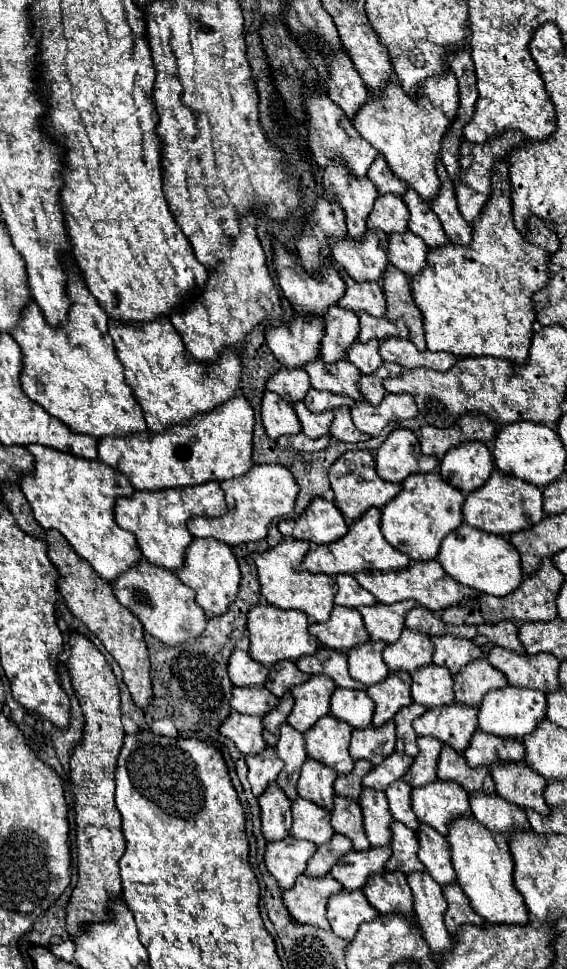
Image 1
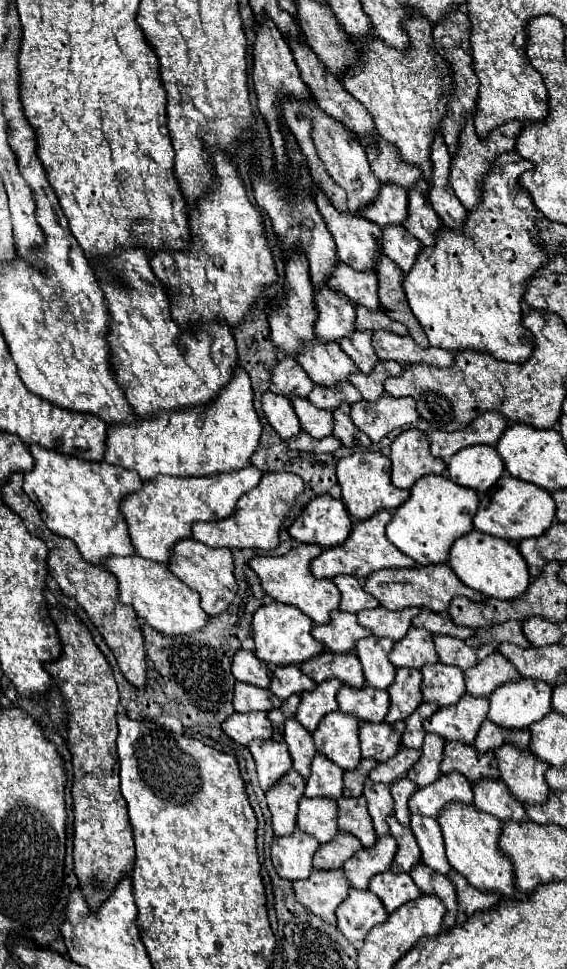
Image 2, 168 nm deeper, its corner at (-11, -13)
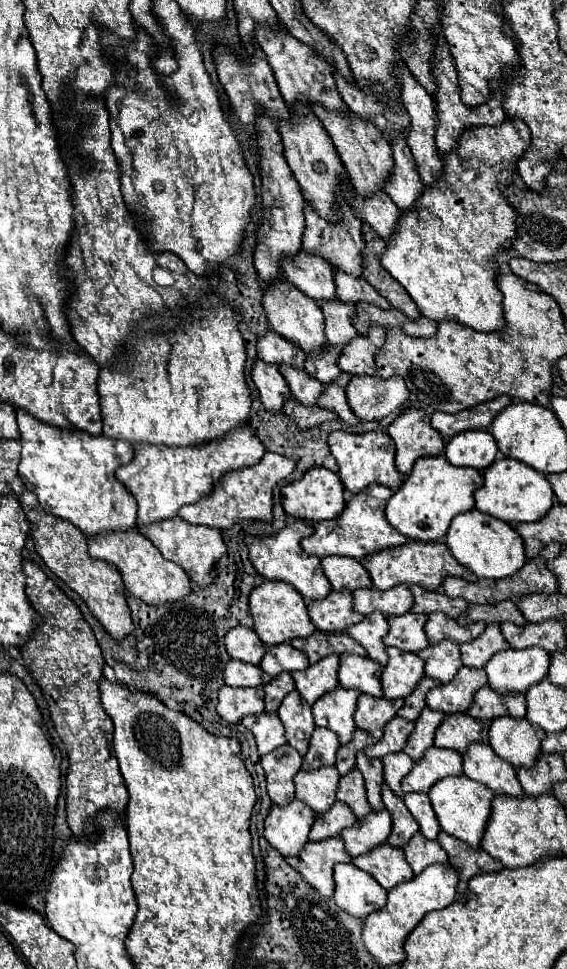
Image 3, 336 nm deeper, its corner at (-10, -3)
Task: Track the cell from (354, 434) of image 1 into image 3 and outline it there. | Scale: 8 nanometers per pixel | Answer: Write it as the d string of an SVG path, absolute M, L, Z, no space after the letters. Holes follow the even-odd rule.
M336 381L324 385L322 395L318 397L318 405L324 407L324 409L336 411L338 417L340 417L342 421L346 421L346 423L358 423L358 417L354 415L354 411L350 409L350 405L348 405L348 401L346 401L344 389L342 389Z

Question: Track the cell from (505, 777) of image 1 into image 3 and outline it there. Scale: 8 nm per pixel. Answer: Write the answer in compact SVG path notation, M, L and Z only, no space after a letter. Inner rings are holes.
M510 715L494 717L488 743L494 753L508 763L518 767L532 767L536 757L540 755L540 741L544 739L542 727L534 727L526 717L516 719Z

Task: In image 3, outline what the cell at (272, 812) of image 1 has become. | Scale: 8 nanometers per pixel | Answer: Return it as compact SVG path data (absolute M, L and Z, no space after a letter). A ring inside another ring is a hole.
M286 743L276 751L260 757L260 765L266 773L270 799L278 805L286 805L288 801L292 801L294 797L292 777L296 775L296 771L300 771L302 765L300 753Z

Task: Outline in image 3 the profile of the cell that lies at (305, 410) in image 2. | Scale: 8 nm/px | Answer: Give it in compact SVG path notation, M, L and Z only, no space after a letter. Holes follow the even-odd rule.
M286 363L280 365L280 373L286 377L292 395L304 403L304 405L314 405L318 399L318 393L322 393L322 383L318 379L314 379L312 375L308 375L306 371L298 369L298 367L290 367Z

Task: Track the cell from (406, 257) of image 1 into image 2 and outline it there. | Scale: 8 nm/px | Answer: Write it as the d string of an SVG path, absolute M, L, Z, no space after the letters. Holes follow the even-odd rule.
M391 227L391 229L383 229L383 239L381 239L381 245L383 245L383 253L403 271L407 273L417 255L421 253L423 245L419 239L411 237L411 233L407 233L405 227Z

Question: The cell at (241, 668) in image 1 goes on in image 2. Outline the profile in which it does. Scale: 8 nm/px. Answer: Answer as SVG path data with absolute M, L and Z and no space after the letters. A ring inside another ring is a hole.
M237 651L233 657L233 675L237 681L267 689L271 683L271 671L267 665L263 665L263 661L259 661L251 651Z

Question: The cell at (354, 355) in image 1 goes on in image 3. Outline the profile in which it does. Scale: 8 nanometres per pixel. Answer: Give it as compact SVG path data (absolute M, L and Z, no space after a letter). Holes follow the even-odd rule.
M330 299L330 301L324 301L320 307L324 313L324 333L326 333L328 343L344 347L350 339L358 335L350 323L352 313L356 311L352 303Z

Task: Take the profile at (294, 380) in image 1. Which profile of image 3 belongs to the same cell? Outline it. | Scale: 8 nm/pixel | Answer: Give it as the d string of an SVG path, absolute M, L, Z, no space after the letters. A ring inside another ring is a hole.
M272 329L258 339L256 349L258 349L258 357L266 363L274 363L274 365L290 363L294 367L304 367L304 359L306 359L304 351L294 343L290 343L288 339L282 339L282 335L278 335Z

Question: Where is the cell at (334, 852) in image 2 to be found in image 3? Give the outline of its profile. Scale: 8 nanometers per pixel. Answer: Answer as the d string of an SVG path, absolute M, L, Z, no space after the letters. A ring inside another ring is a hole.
M334 801L334 805L326 811L326 815L316 815L310 831L310 841L336 837L344 827L352 827L354 823L356 823L356 815L352 813L352 809L346 803Z

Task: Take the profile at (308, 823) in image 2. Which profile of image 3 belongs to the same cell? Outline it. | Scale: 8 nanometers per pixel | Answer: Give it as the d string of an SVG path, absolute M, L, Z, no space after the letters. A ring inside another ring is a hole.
M334 765L316 771L298 771L294 777L296 797L312 807L314 813L326 813L336 801L340 773Z

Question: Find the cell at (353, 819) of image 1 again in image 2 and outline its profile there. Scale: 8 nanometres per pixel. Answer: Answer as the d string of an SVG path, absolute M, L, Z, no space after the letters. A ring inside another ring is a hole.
M365 797L357 799L339 799L339 831L355 835L365 849L371 849L377 843L375 831L373 831L373 821L367 811Z

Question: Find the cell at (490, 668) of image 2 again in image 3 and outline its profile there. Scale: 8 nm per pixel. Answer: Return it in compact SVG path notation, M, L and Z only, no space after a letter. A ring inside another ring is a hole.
M490 623L480 637L476 637L476 639L460 645L462 663L468 665L468 667L482 669L494 653L504 651L508 647L510 645L506 643L506 639L500 633L500 625L498 623Z

